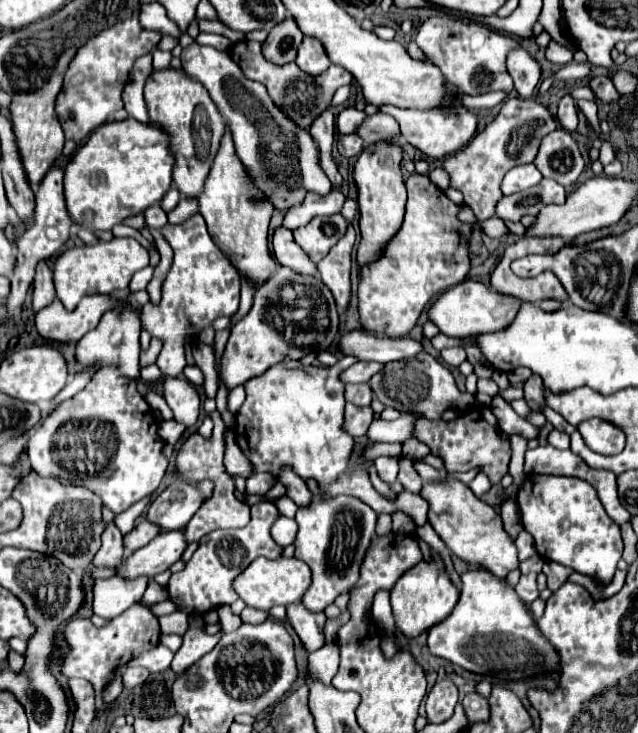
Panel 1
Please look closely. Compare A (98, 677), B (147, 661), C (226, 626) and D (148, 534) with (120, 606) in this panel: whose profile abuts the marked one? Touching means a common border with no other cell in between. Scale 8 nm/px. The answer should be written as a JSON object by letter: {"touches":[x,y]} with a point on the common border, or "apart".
{"A":{"touches":[126,609]},"B":"apart","C":"apart","D":"apart"}

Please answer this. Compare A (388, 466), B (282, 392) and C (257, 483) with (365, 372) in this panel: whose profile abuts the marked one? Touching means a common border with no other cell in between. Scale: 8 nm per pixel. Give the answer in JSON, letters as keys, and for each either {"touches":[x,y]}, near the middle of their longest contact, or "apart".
{"A":"apart","B":{"touches":[342,370]},"C":"apart"}

